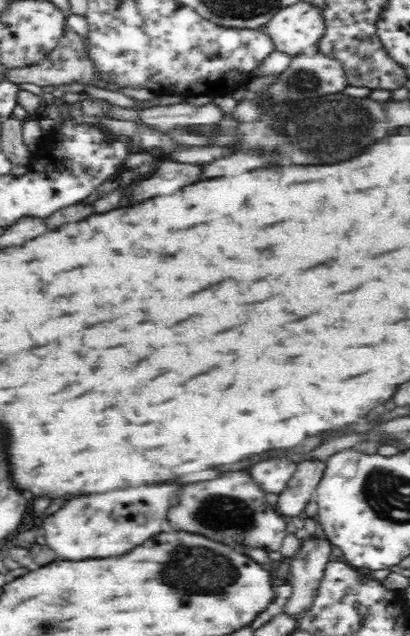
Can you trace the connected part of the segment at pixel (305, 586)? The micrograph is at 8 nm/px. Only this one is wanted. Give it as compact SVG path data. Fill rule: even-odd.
M312 537L306 539L290 563L290 581L292 581L292 596L285 603L283 610L296 614L307 610L318 597L318 587L322 582L324 571L332 561L334 545L328 537Z

